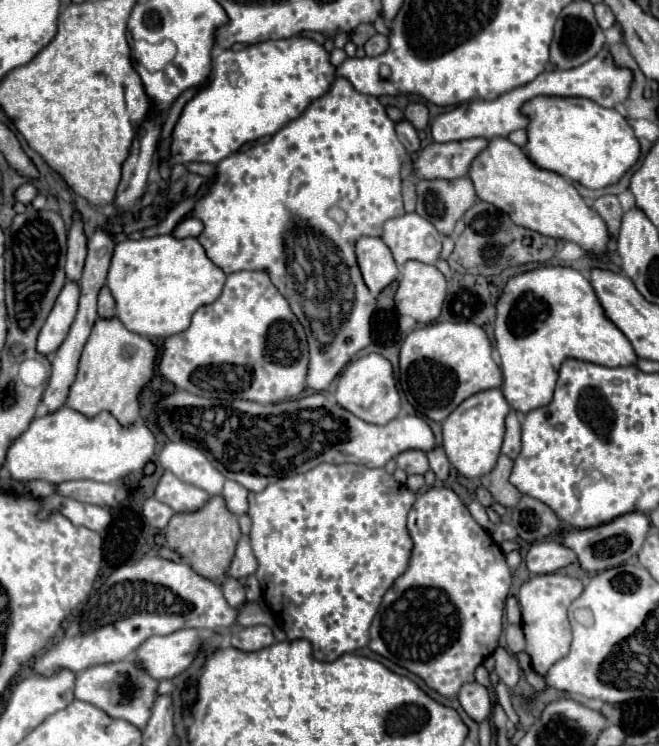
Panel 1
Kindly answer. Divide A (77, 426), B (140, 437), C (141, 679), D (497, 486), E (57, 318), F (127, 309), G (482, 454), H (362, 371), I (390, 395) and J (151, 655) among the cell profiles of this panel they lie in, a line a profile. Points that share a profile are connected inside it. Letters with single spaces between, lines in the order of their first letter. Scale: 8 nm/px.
A B
C
D
E
F
G
H I
J

